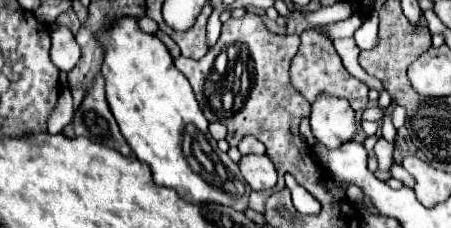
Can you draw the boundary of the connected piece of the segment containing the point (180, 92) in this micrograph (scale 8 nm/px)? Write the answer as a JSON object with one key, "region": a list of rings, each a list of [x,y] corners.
{"region":[[[124,17],[114,21],[110,27],[96,33],[100,47],[104,49],[102,77],[106,99],[110,111],[120,127],[120,133],[136,153],[138,161],[150,165],[154,183],[162,187],[174,187],[180,197],[194,203],[220,203],[230,205],[238,211],[246,211],[248,193],[232,197],[212,185],[208,185],[200,175],[196,175],[182,153],[182,133],[186,125],[194,125],[208,139],[209,122],[204,117],[192,87],[174,67],[168,47],[150,33],[144,33],[138,27],[136,17]]]}

